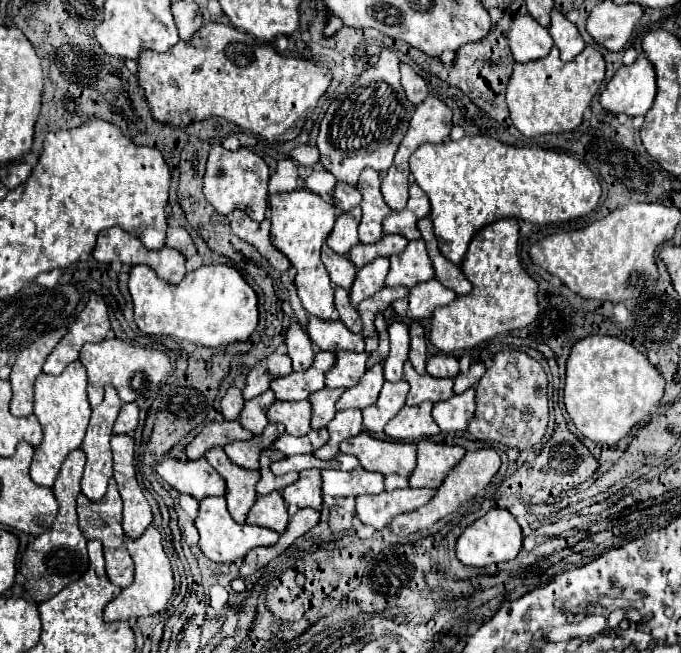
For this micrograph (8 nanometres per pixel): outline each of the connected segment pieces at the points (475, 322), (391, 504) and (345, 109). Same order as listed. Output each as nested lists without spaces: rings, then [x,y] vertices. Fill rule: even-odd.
[[[499,219],[473,235],[461,271],[473,289],[453,303],[439,307],[431,317],[429,341],[443,353],[471,349],[499,333],[523,329],[537,319],[537,283],[527,275],[517,257],[519,225],[517,219]]]
[[[395,489],[383,491],[379,495],[359,495],[355,497],[355,515],[361,523],[375,529],[385,529],[389,519],[405,511],[415,511],[433,497],[433,489]]]
[[[381,49],[379,59],[367,71],[363,71],[361,77],[345,89],[345,93],[337,95],[331,101],[327,113],[323,115],[321,127],[319,127],[319,137],[317,137],[317,149],[321,153],[321,157],[319,157],[321,165],[331,175],[335,175],[337,181],[343,181],[349,185],[357,183],[359,173],[365,167],[371,167],[379,173],[385,173],[393,165],[393,155],[395,155],[401,139],[405,137],[405,129],[407,129],[411,115],[413,115],[413,105],[405,99],[403,87],[399,83],[399,59],[393,51]]]

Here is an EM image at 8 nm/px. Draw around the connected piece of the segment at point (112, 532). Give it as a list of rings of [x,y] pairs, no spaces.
[[[109,479],[107,493],[101,501],[89,501],[85,495],[77,495],[77,517],[79,517],[79,529],[87,539],[99,539],[103,543],[103,555],[105,555],[105,571],[113,585],[127,587],[133,583],[133,561],[131,555],[125,551],[123,539],[125,533],[121,531],[121,495],[117,495],[117,485],[113,479]]]

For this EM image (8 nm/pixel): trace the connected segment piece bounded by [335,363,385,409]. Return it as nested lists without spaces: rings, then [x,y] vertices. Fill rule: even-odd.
[[[381,363],[373,365],[371,369],[365,371],[365,375],[359,379],[357,385],[349,387],[341,399],[337,401],[337,409],[349,409],[349,407],[357,407],[357,409],[365,409],[369,405],[373,405],[377,401],[377,395],[381,391],[385,383],[383,371],[381,371]]]

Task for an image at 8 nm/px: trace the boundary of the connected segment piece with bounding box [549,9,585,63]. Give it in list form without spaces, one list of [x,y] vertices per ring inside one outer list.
[[[557,9],[551,11],[549,33],[551,33],[551,37],[553,37],[553,41],[555,41],[555,45],[557,45],[559,53],[561,53],[563,63],[573,61],[585,47],[577,27],[571,21],[567,21],[567,17]]]

